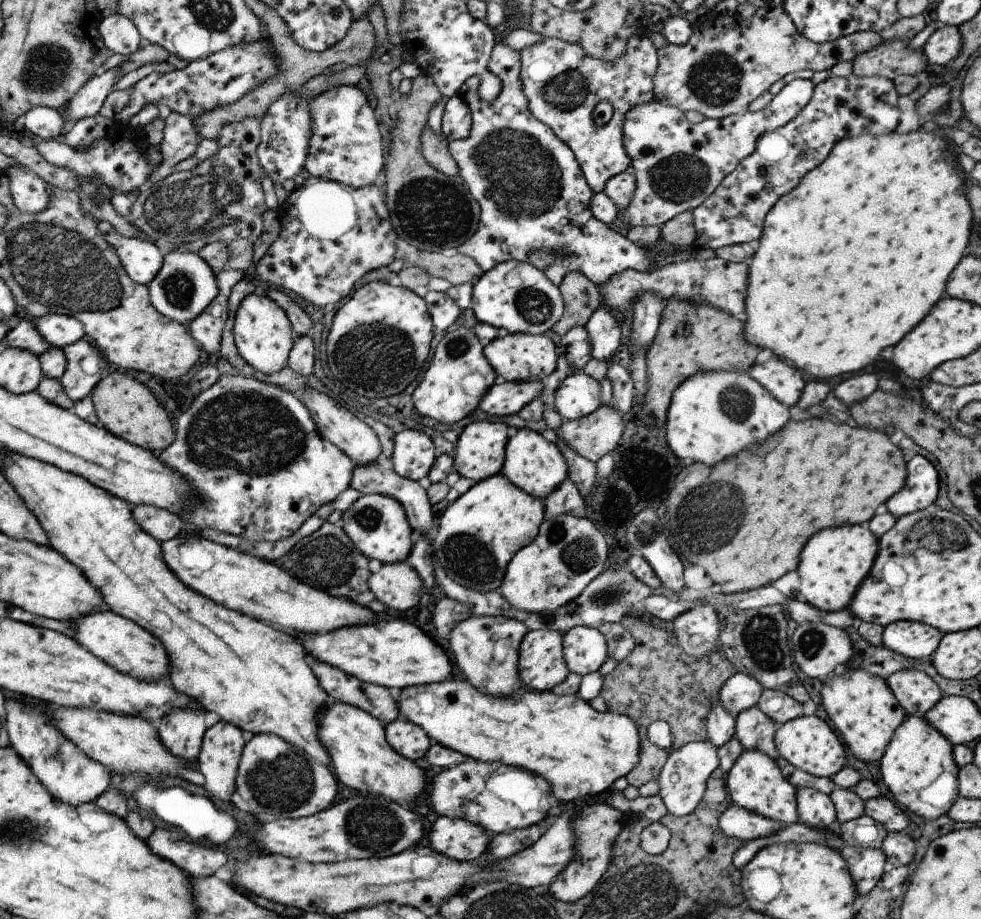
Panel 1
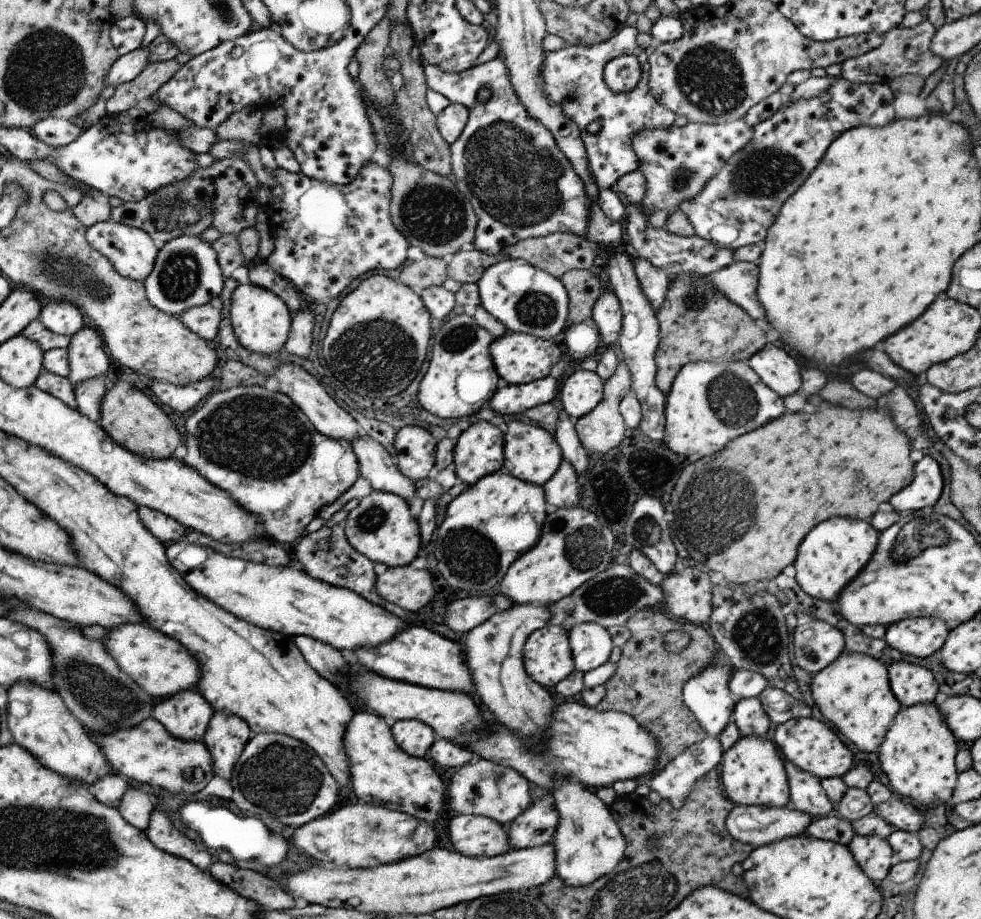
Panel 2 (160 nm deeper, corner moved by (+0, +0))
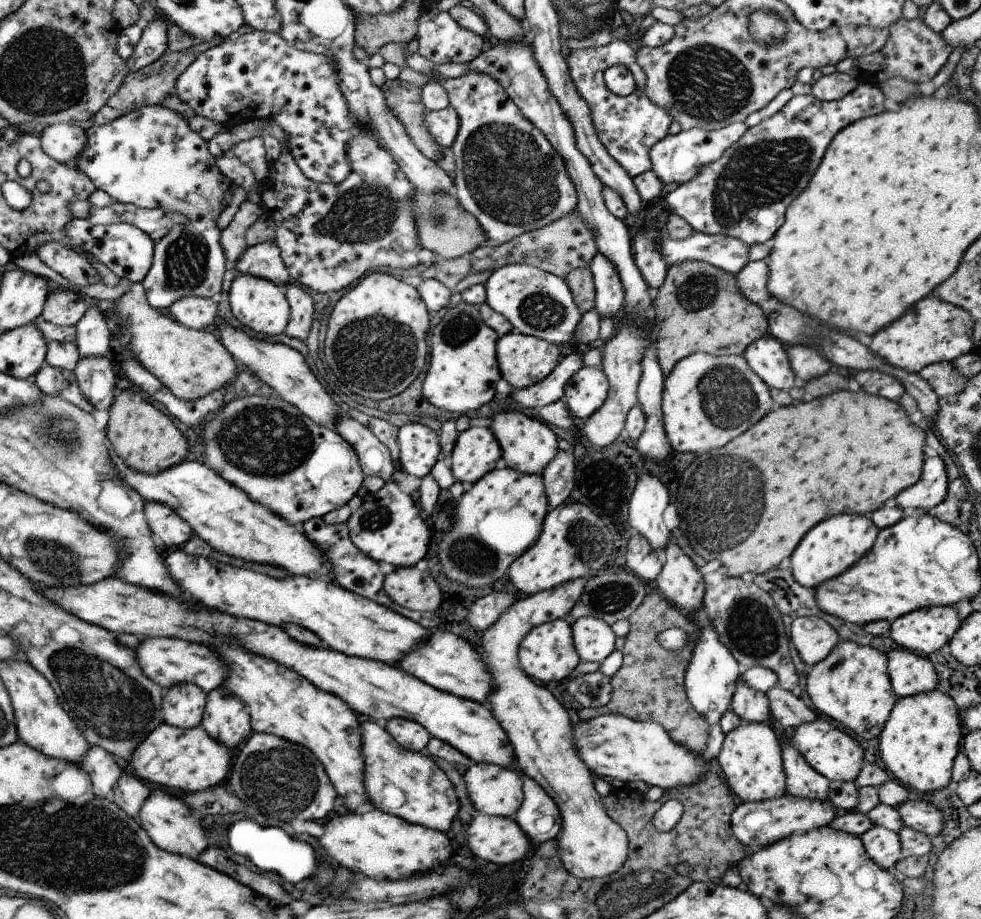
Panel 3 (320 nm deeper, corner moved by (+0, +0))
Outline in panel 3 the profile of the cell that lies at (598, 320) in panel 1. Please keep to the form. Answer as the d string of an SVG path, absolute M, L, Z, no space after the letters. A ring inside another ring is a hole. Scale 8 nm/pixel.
M596 253L588 268L595 284L595 309L601 318L612 318L625 301L624 287L613 262L602 253Z

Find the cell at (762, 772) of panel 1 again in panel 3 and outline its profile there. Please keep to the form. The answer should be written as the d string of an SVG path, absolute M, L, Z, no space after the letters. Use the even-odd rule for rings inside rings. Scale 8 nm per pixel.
M743 722L725 734L717 768L728 782L728 788L742 801L773 799L787 793L781 750L780 740L766 723Z

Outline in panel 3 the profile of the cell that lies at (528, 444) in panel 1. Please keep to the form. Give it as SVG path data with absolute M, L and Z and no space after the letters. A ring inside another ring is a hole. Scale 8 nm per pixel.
M498 409L492 416L491 426L496 440L502 449L502 458L508 467L524 474L542 474L545 466L558 452L557 435L554 430L540 418L527 416L524 412L512 409Z

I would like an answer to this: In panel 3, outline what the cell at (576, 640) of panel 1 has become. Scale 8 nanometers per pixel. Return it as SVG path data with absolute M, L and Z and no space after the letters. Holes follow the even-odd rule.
M580 617L572 621L574 644L582 661L602 662L615 648L617 636L612 627L593 617Z

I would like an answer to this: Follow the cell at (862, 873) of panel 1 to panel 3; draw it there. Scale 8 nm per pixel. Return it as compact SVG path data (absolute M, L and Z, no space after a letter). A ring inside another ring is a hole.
M874 825L862 836L866 854L883 869L894 871L895 864L902 858L899 834L886 827Z

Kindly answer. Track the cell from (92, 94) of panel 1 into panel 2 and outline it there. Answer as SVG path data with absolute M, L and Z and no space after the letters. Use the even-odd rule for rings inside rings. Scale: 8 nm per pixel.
M138 47L128 54L120 55L119 60L112 66L112 70L107 75L107 86L117 87L134 80L150 62L149 54L148 48Z

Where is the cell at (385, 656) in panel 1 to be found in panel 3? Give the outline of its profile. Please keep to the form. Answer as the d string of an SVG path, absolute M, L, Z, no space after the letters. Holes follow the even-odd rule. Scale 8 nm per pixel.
M432 631L431 636L417 646L415 653L408 653L399 662L398 667L438 690L471 701L488 704L493 691L493 678L480 650L462 640L460 636L448 632Z

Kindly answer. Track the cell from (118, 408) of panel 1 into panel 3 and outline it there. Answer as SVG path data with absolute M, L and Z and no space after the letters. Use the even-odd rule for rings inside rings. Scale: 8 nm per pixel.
M124 389L111 407L105 430L122 466L147 475L155 475L180 465L186 458L188 442L184 440L182 432L166 414L152 408L150 404L144 404L138 391L128 392Z

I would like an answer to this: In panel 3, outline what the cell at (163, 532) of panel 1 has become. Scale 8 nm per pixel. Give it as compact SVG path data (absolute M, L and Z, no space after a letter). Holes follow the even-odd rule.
M156 501L145 502L145 504L145 517L159 544L182 548L194 535L193 527L171 506Z

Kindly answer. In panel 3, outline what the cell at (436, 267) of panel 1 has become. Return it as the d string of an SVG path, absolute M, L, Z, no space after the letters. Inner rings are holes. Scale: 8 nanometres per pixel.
M576 210L557 218L548 226L528 231L505 243L486 242L473 250L472 273L495 271L502 267L526 263L565 279L571 270L588 267L591 258L598 253L594 233Z

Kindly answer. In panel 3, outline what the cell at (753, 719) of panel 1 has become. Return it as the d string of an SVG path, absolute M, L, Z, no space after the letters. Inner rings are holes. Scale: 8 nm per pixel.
M740 678L730 706L744 722L748 723L762 723L771 716L769 698L766 694L750 688L740 681Z

